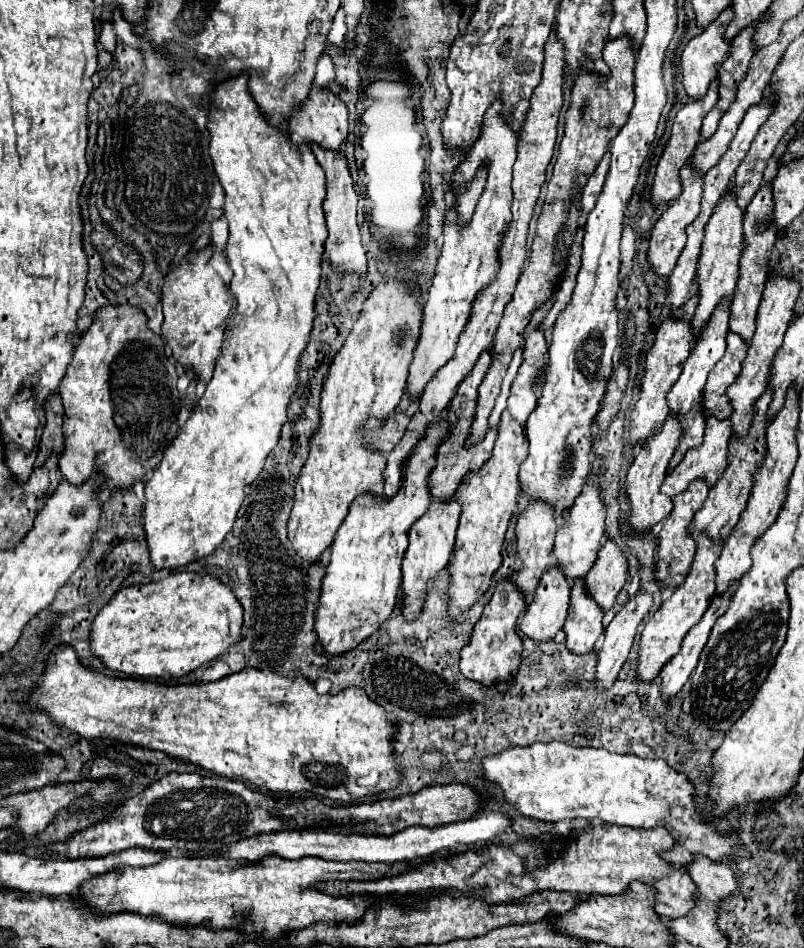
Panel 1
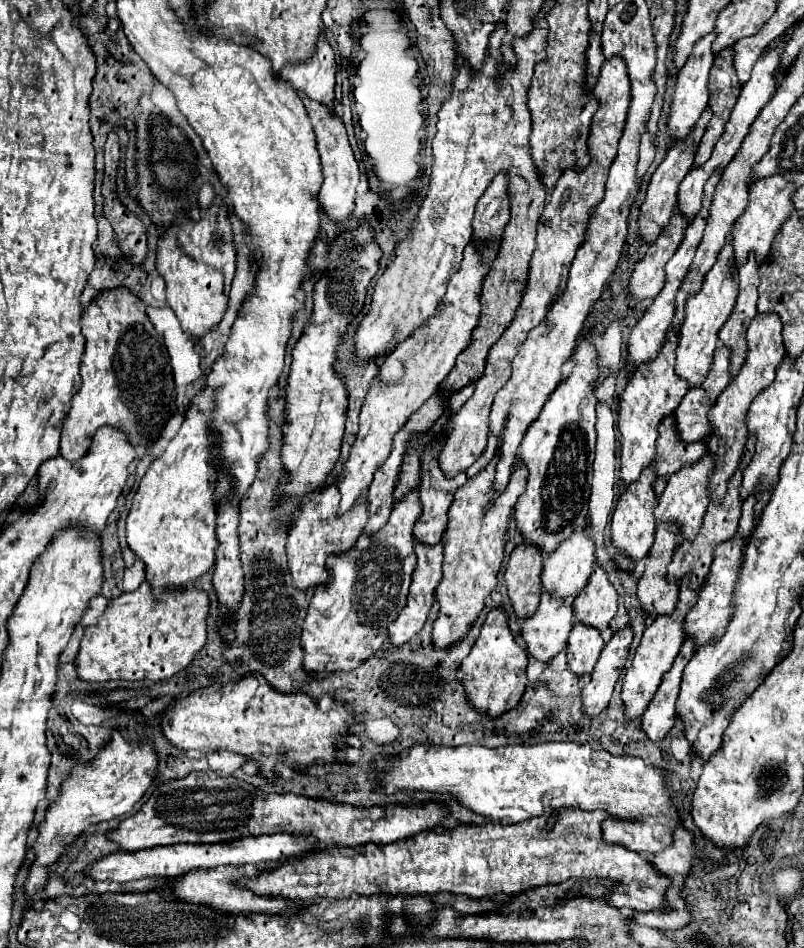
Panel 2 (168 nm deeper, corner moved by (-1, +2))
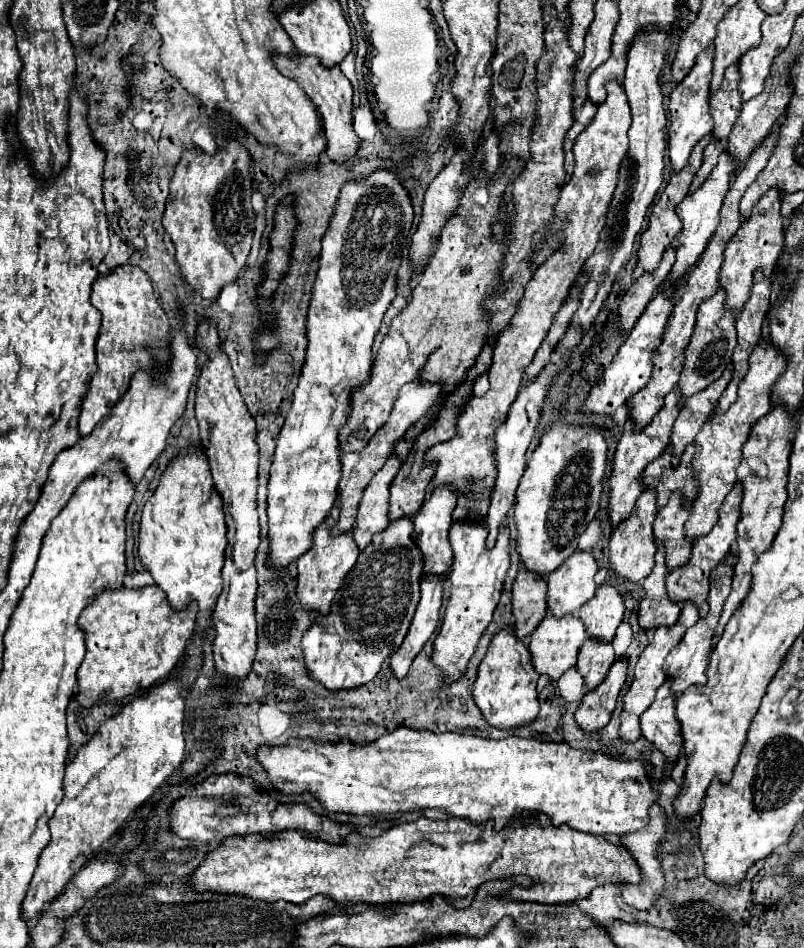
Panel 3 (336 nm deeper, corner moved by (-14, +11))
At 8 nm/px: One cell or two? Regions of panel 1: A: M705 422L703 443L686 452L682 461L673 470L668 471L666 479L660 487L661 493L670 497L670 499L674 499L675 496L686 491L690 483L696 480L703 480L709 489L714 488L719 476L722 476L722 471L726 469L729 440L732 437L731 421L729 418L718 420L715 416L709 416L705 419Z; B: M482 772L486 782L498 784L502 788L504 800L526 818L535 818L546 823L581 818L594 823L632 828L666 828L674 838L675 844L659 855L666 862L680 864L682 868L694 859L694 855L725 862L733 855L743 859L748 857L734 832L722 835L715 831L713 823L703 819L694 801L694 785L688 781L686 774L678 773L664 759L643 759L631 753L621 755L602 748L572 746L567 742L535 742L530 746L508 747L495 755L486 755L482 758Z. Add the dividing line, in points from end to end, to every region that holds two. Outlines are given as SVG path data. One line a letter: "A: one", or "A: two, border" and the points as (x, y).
A: one
B: one

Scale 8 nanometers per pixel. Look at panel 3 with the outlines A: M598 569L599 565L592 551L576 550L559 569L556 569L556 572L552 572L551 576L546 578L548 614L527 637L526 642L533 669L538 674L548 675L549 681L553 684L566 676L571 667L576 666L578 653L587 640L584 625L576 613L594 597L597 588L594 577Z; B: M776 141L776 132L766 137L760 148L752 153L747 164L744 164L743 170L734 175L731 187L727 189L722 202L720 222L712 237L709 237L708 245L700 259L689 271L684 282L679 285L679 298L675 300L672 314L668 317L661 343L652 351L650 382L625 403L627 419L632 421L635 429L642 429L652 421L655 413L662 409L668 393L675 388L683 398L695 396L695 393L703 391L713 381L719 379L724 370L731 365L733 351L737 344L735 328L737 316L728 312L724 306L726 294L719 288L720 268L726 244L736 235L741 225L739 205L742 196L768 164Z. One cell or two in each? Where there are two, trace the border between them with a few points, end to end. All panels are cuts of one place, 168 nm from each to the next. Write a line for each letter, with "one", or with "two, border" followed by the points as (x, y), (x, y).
A: two, border (548, 613), (559, 617), (575, 613)
B: two, border (718, 287), (697, 308), (693, 331), (683, 349), (683, 360), (676, 381), (677, 387)

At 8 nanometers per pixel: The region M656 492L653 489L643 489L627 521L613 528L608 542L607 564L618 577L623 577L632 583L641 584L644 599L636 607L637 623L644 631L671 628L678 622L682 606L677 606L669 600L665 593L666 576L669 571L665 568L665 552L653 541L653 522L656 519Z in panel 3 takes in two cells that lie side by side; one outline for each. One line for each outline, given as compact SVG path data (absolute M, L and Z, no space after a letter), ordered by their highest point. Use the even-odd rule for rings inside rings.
M643 489L627 521L613 528L608 542L606 560L608 567L613 569L618 577L623 577L636 584L641 584L650 576L654 567L657 548L659 547L653 541L653 522L656 519L658 510L655 498L656 492L653 492L653 489Z
M659 546L650 576L641 583L644 599L636 607L637 623L644 631L660 627L671 628L678 622L682 606L677 606L669 600L665 593L668 573L665 568L665 552Z

